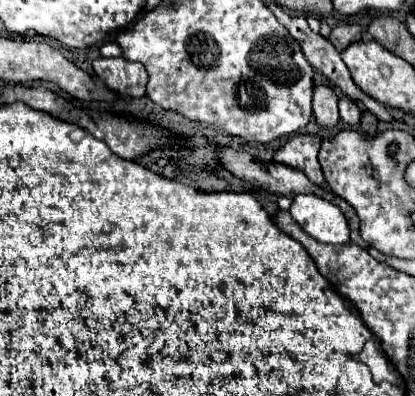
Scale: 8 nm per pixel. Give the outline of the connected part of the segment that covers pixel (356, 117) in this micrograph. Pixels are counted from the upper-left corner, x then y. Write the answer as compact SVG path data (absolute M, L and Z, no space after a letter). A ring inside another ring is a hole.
M343 97L339 101L339 115L341 115L341 121L345 121L349 127L357 127L361 123L361 109L355 105L355 101Z

